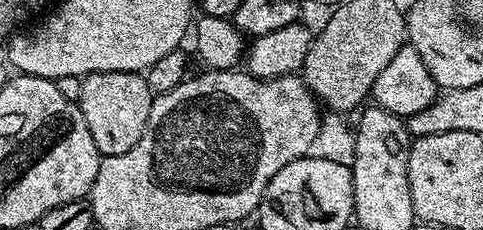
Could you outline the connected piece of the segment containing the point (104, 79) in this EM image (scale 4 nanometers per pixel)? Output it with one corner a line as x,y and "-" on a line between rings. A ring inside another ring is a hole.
94,72
92,76
82,77
82,81
81,98
77,103
85,118
85,126
89,126
89,134
93,134
93,142
97,142
100,157
116,156
125,154
125,150
133,150
133,146
141,142
141,134
145,134
153,99
146,75
137,72

